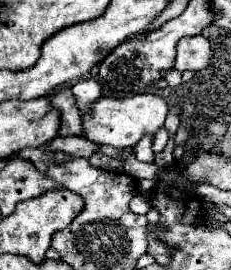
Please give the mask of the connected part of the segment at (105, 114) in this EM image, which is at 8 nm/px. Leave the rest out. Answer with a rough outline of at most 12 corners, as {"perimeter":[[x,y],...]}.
{"perimeter":[[101,97],[83,137],[117,149],[155,137],[169,103]]}

